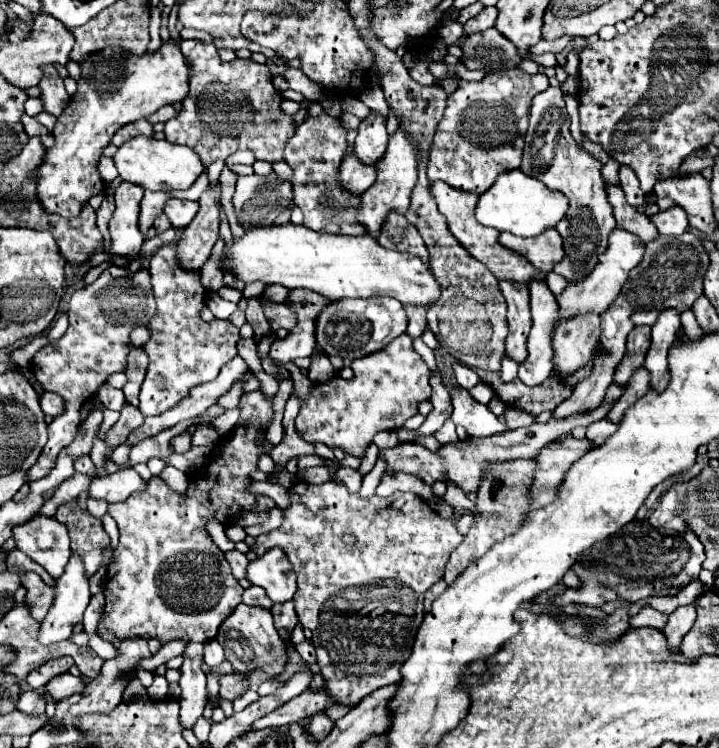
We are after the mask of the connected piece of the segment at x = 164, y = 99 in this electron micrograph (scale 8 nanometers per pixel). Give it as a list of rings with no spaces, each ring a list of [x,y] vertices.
[[[175,39],[163,41],[155,53],[143,53],[139,57],[117,45],[105,47],[103,51],[89,53],[79,65],[81,79],[77,81],[77,93],[57,117],[53,129],[57,145],[47,149],[41,169],[37,169],[37,197],[49,213],[63,217],[77,217],[89,197],[105,191],[97,161],[119,127],[147,117],[163,105],[183,101],[189,93],[191,63]]]

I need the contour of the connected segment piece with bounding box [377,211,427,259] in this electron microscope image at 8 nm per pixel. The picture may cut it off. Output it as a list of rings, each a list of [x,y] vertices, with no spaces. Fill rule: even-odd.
[[[391,211],[387,215],[387,219],[381,225],[377,241],[383,247],[395,249],[395,251],[409,251],[409,253],[421,255],[421,259],[427,259],[427,247],[421,239],[417,227],[413,227],[405,219],[405,215],[399,211]]]

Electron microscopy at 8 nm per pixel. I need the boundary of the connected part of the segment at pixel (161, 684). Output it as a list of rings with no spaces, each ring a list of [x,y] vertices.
[[[155,675],[155,679],[153,679],[153,685],[151,687],[147,687],[147,693],[149,693],[149,697],[151,699],[163,699],[163,697],[167,697],[167,679],[165,677],[159,677],[159,675]]]

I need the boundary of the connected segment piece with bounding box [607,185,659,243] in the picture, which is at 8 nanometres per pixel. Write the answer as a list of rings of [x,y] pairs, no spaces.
[[[607,185],[607,195],[609,203],[613,207],[613,217],[617,221],[617,227],[625,227],[627,231],[633,231],[635,235],[641,235],[645,243],[657,239],[657,227],[653,227],[651,219],[641,213],[637,207],[629,205],[625,199],[625,193],[619,185]]]

